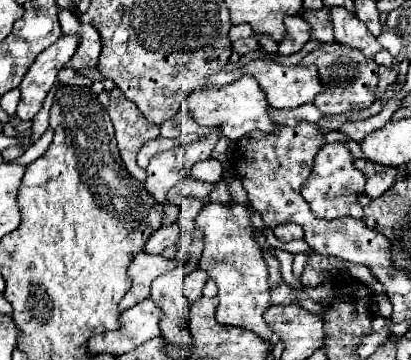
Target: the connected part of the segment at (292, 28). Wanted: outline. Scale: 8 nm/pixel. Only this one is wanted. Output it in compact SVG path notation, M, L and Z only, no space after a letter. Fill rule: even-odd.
M287 17L287 37L279 43L279 55L291 55L311 39L311 25L303 17Z

